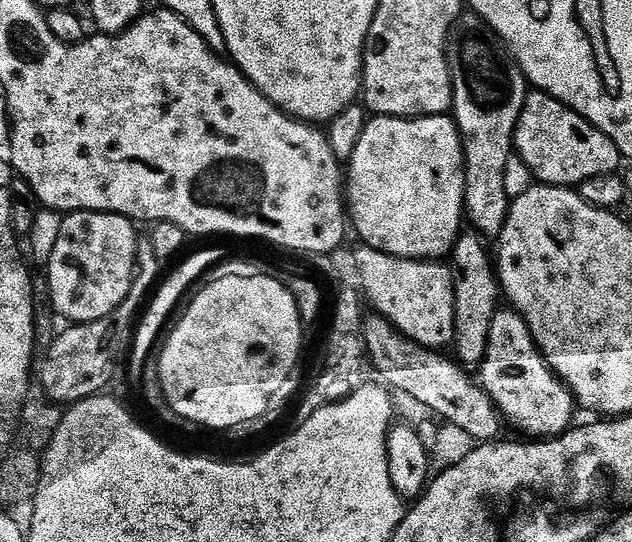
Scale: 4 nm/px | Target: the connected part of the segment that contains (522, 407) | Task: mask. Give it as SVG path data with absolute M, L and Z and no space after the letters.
M501 309L498 310L497 315L491 321L491 330L488 334L488 341L487 341L487 353L485 354L485 361L481 364L479 368L479 374L482 375L483 379L481 378L481 385L484 387L485 391L488 393L490 398L495 404L495 408L501 413L504 417L506 422L510 421L523 432L529 434L526 436L535 438L535 439L542 439L546 437L556 437L561 435L563 432L568 431L569 428L572 426L574 422L574 415L577 413L577 406L576 400L573 397L572 393L569 391L569 387L566 386L564 382L554 372L550 369L549 366L545 363L545 359L542 357L541 351L537 347L537 343L534 341L533 334L531 333L531 329L528 327L527 324L523 321L523 317L520 313L512 310L512 309Z

